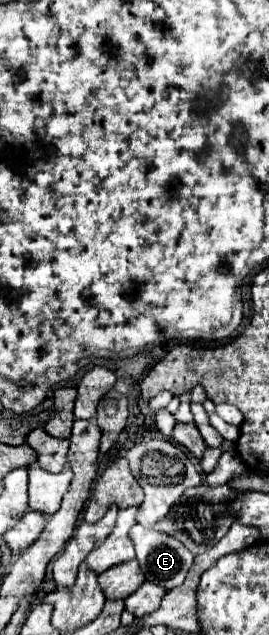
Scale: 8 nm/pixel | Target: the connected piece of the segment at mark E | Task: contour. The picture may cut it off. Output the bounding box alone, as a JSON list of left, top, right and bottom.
[130,525,194,589]

